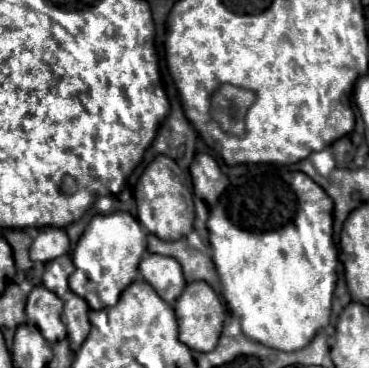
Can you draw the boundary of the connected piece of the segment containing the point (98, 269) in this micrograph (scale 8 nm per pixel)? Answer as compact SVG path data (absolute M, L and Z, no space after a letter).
M115 211L109 215L95 215L71 254L75 265L75 271L69 277L71 291L85 299L85 289L93 287L105 307L115 305L121 291L135 281L137 267L145 249L147 233L129 213Z

